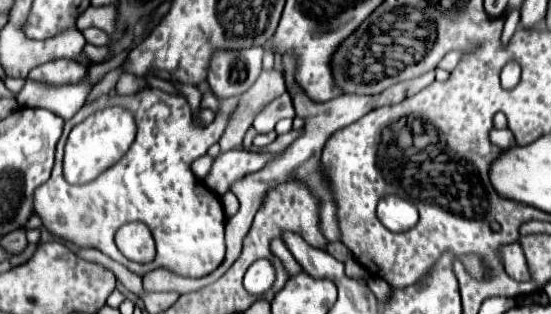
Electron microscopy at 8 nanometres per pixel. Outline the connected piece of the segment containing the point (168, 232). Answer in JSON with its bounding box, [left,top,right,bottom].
[34,87,240,277]

